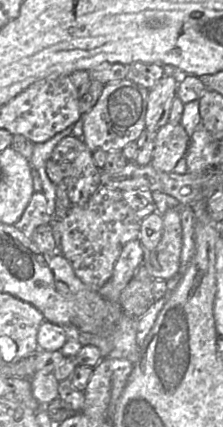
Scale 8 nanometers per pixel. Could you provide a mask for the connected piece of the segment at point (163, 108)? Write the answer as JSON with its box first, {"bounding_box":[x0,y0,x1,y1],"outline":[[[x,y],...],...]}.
{"bounding_box":[145,74,179,133],"outline":[[[166,74],[149,89],[145,118],[145,129],[149,132],[157,133],[169,122],[172,103],[177,97],[179,79],[178,74]]]}

